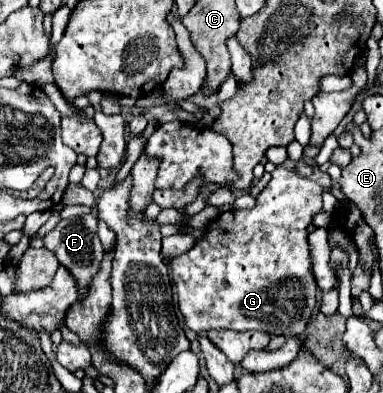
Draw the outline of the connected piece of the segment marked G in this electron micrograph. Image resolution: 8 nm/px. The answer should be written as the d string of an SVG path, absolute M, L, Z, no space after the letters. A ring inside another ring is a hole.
M281 165L271 175L273 179L259 193L253 209L231 209L221 213L207 225L205 235L195 239L195 245L187 253L169 261L177 285L179 309L187 327L199 335L211 329L257 329L269 335L295 337L305 331L317 307L317 279L309 251L309 221L323 209L323 187Z

